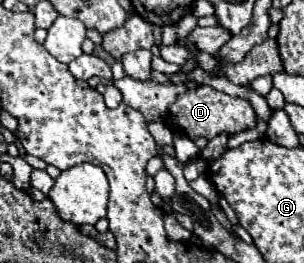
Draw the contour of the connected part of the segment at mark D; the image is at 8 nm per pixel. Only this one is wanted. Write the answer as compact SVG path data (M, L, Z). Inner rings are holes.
M198 86L196 90L186 90L184 94L180 94L180 98L172 106L168 106L168 116L170 118L166 118L166 124L174 126L174 132L184 134L190 140L196 140L200 136L210 140L222 132L236 134L256 126L254 108L244 98L230 98L228 94L218 92L210 86Z

